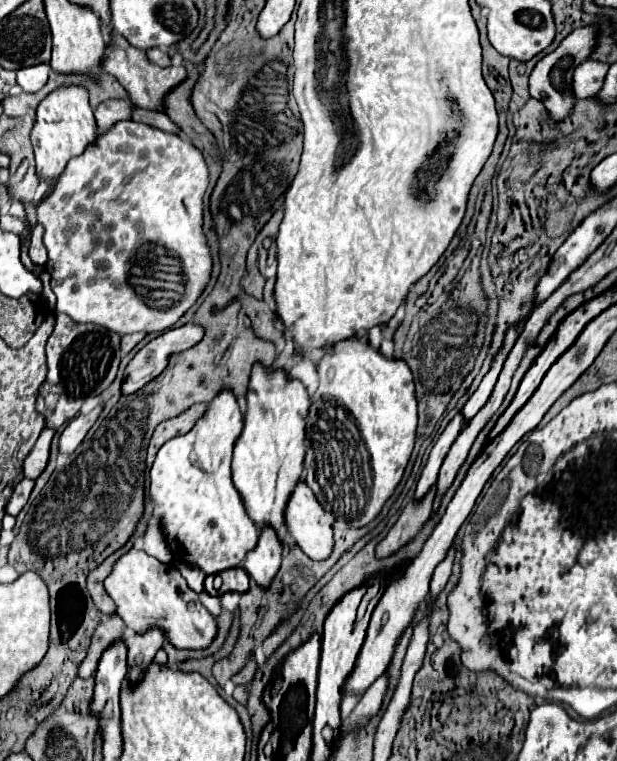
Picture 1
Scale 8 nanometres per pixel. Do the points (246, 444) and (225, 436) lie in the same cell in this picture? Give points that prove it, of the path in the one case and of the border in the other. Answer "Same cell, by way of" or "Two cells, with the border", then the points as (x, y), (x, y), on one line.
Two cells, with the border (244, 422), (240, 437), (236, 438), (232, 458), (232, 480), (239, 495), (241, 495), (243, 505), (249, 517), (255, 524)

